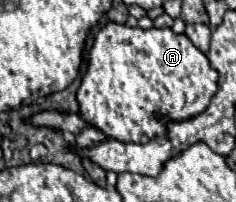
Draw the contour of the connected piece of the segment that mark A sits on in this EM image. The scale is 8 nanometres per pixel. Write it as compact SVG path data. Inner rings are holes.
M108 23L100 29L92 49L88 71L78 89L80 117L100 129L106 137L124 143L148 143L154 137L166 135L170 121L186 121L200 115L218 89L218 71L210 69L208 57L192 45L186 35L176 35L172 29L140 29L118 23Z

